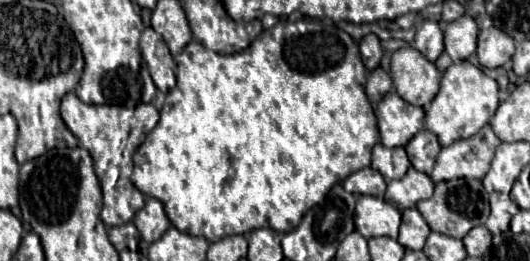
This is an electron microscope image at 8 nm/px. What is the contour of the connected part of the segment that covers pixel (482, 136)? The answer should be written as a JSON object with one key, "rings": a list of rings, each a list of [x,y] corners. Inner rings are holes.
{"rings":[[[485,125],[479,133],[469,139],[459,139],[449,147],[443,147],[435,159],[431,171],[433,183],[451,179],[483,179],[491,167],[495,149],[499,147],[499,137],[493,133],[491,125]]]}

